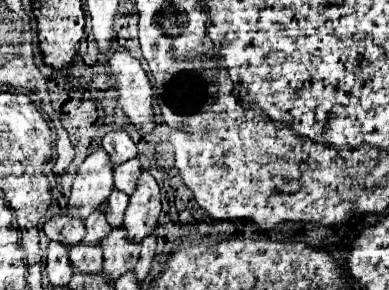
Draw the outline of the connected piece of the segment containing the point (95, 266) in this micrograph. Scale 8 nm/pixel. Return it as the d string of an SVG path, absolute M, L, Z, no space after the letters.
M72 244L68 248L68 256L72 260L72 270L74 272L100 272L102 270L102 248L98 244L88 246L88 244Z

